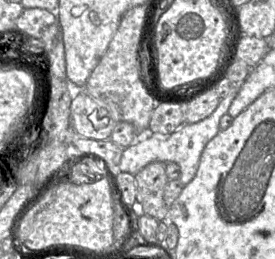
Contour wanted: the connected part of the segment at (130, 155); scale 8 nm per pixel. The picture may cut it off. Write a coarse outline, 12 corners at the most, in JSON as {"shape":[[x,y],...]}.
{"shape":[[240,85],[214,112],[169,135],[139,134],[123,149],[118,172],[175,162],[186,186],[206,144],[220,131]]}

